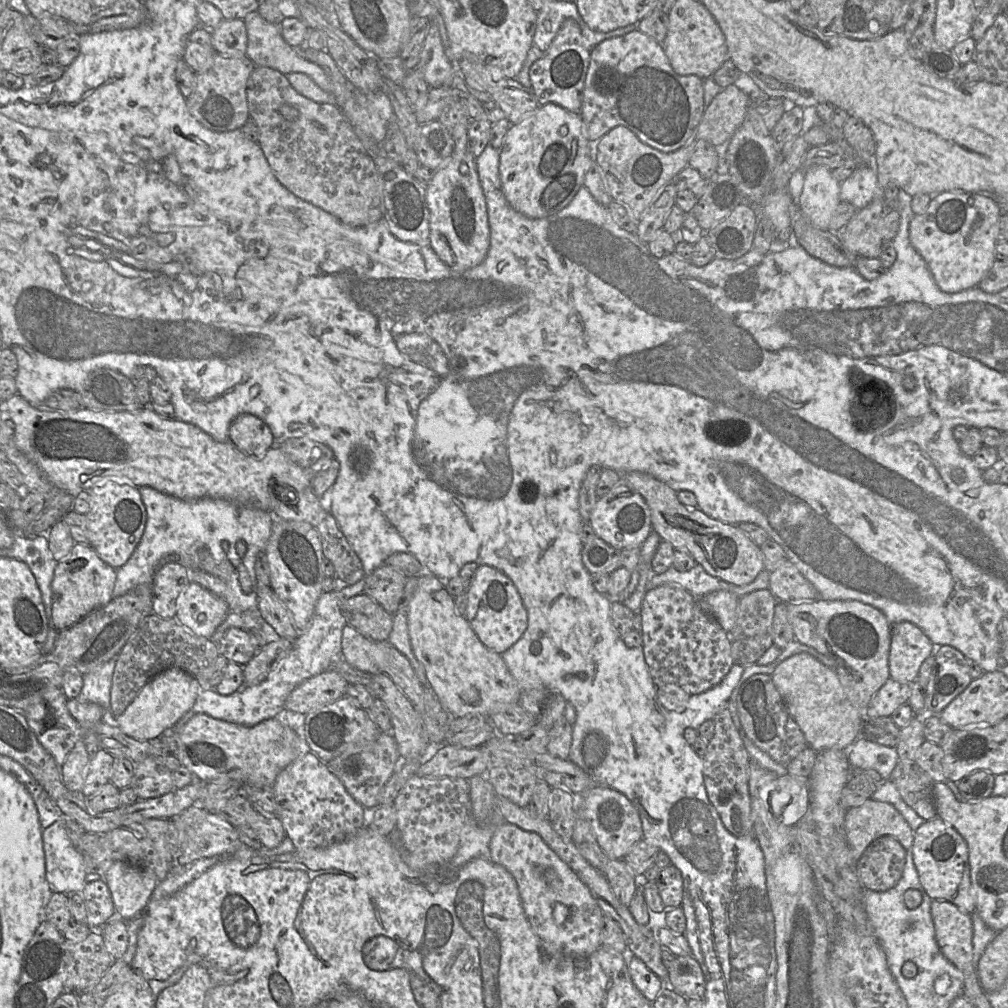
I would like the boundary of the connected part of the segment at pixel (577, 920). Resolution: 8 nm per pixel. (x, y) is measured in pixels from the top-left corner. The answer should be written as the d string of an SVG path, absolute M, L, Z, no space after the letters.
M503 822L495 829L490 841L490 860L503 866L515 879L525 916L540 938L543 950L549 956L587 957L601 945L603 912L588 887L535 832L525 831L516 825Z

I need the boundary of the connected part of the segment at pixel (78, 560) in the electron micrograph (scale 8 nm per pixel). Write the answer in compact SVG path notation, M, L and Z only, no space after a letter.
M75 543L67 557L58 562L52 581L52 622L57 631L65 630L113 598L116 569L105 563L86 544Z

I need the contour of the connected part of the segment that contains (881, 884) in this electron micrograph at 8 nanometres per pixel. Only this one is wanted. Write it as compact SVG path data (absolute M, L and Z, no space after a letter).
M892 836L874 840L855 863L855 872L864 889L886 891L902 877L906 850Z

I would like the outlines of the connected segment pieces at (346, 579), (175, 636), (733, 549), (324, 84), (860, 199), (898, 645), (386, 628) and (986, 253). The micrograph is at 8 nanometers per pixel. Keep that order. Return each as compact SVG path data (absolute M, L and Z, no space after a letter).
M331 512L316 527L322 542L322 552L334 566L335 591L342 591L364 576L362 562L340 530Z
M156 614L145 617L117 656L112 676L109 711L114 718L124 713L142 688L158 673L179 668L194 676L202 690L213 689L209 679L219 648L209 638L196 636L185 629L176 618L164 619Z
M623 473L622 480L644 498L650 510L652 530L661 537L662 541L669 542L675 550L687 552L709 575L736 586L744 586L753 582L764 570L761 548L737 525L713 519L699 508L687 508L679 501L676 491L647 473Z
M257 11L249 14L243 21L248 36L246 55L256 67L269 67L285 75L292 72L304 73L321 89L333 95L333 87L325 71L319 65L299 56L296 49L284 40L281 34L281 23L269 23Z
M872 164L858 165L855 171L840 184L840 201L850 203L857 210L867 207L879 196L881 196L881 187Z
M909 621L891 625L891 679L911 684L917 679L921 664L930 655L934 655L934 644L917 625Z
M367 594L354 596L341 603L347 625L373 641L388 641L393 615Z
M942 192L931 196L926 210L915 215L909 226L909 240L926 263L936 285L945 293L977 287L995 260L997 224L1002 214L993 196L965 192Z

